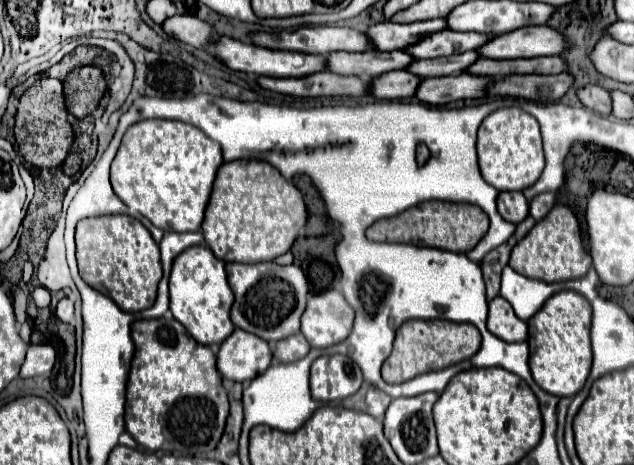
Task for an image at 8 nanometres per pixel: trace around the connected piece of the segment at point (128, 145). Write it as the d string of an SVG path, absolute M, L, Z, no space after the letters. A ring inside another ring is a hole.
M142 120L132 124L112 162L110 182L116 196L146 216L164 232L200 230L212 182L222 164L220 146L192 124L172 120Z

